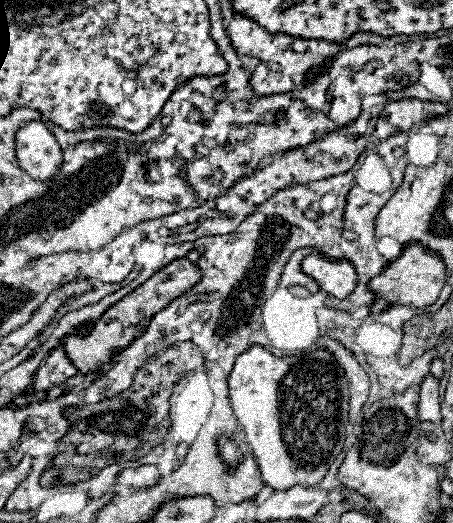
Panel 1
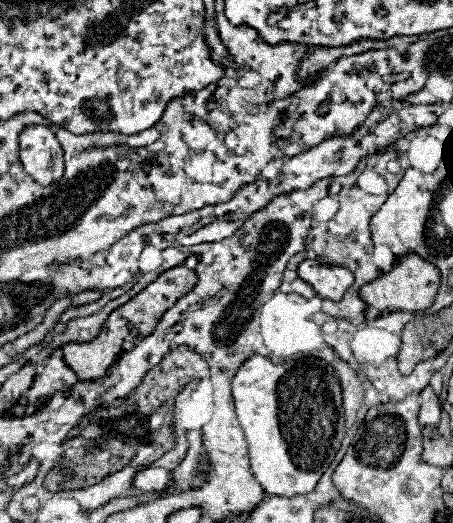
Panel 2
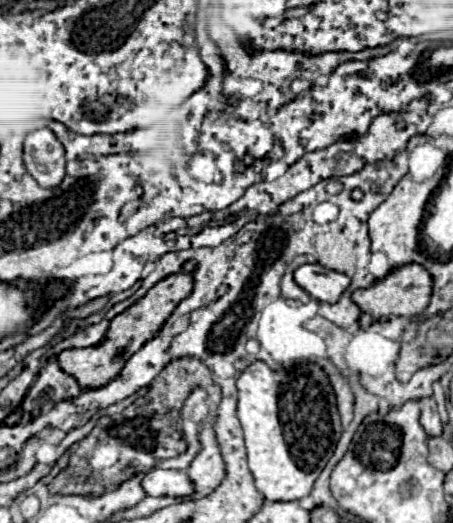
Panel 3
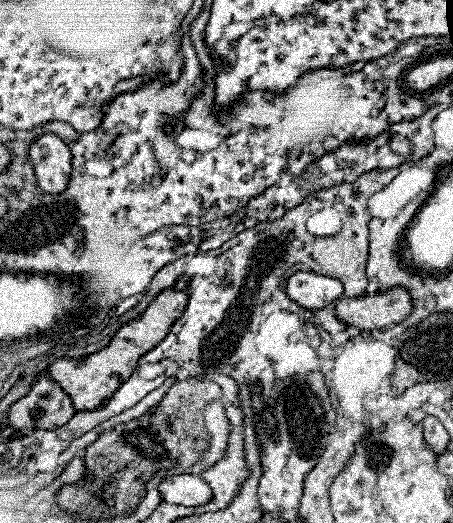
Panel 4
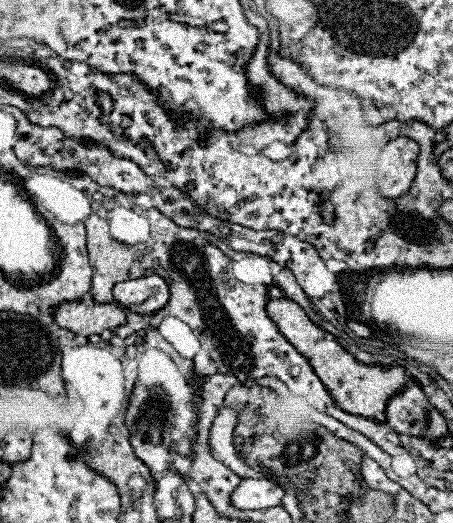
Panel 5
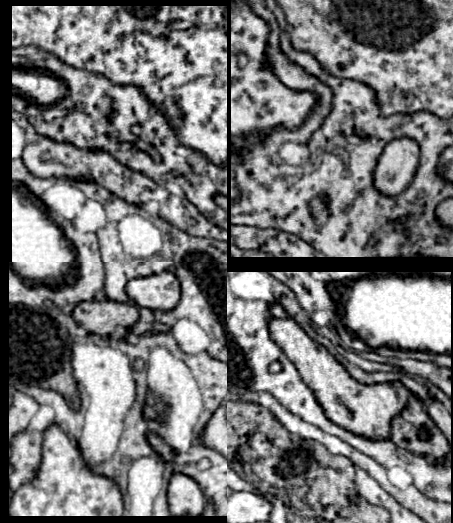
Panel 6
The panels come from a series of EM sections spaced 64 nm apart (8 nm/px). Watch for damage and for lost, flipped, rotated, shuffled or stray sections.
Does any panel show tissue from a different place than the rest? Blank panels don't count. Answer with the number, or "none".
none

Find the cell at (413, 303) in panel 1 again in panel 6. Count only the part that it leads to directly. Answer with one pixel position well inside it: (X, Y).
(98, 317)

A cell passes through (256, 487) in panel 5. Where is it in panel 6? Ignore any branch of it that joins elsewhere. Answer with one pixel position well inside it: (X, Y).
(242, 508)

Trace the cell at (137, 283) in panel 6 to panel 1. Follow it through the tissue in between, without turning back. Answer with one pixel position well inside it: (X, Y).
(337, 279)

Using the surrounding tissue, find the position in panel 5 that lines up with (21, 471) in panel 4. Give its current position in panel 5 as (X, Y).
(431, 471)

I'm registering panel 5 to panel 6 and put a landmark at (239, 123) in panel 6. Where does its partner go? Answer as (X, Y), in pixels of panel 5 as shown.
(235, 128)

